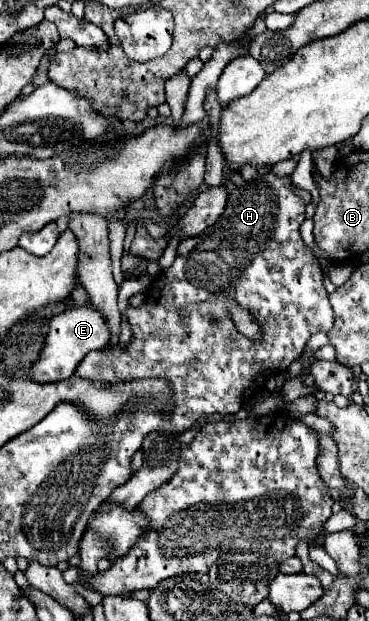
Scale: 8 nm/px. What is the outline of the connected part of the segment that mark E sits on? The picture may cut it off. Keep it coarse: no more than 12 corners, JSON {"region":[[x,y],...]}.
{"region":[[91,305],[51,319],[33,381],[69,379],[111,339]]}

